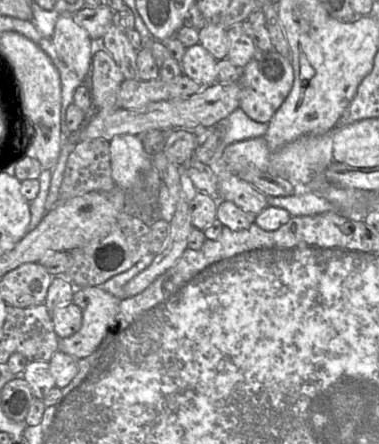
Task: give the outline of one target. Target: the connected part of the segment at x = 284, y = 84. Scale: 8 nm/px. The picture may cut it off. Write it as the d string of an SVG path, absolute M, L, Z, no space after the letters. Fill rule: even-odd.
M275 49L256 50L250 62L242 69L238 82L241 86L240 108L254 121L269 123L289 95L294 83L294 70L289 59Z

